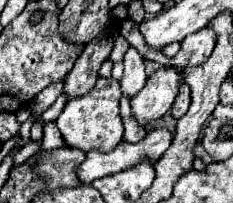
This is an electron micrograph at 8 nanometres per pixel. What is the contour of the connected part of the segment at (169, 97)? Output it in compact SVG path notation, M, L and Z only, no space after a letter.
M160 67L156 69L142 91L130 101L132 115L140 125L148 125L154 119L160 119L174 103L178 95L178 87L184 75L180 67Z

